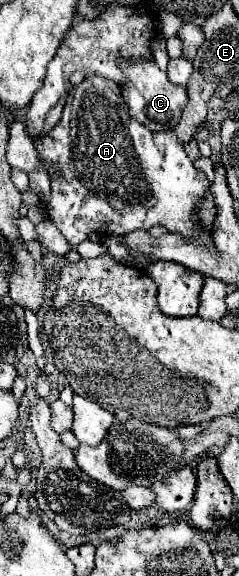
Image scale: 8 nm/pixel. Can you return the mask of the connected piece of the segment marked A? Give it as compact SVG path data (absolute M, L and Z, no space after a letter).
M89 76L75 86L61 122L51 134L37 138L35 148L45 162L55 162L63 170L63 180L51 180L47 214L71 246L83 242L89 230L125 236L155 224L211 244L195 216L195 206L209 188L207 176L193 166L173 132L151 132L129 116L115 82Z

